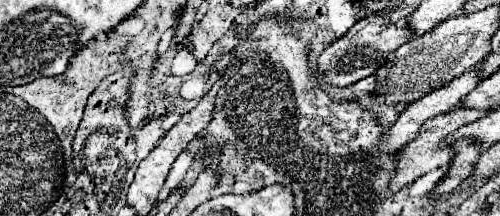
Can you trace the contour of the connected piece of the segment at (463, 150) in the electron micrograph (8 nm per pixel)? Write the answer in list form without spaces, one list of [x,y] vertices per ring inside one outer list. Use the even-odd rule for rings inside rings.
[[[457,140],[453,144],[453,150],[455,150],[455,156],[453,156],[453,162],[449,166],[449,172],[445,174],[445,178],[437,184],[437,190],[435,190],[435,198],[445,194],[445,192],[451,192],[455,190],[463,180],[467,180],[473,170],[475,170],[475,164],[481,156],[481,142],[473,142],[473,140]]]

